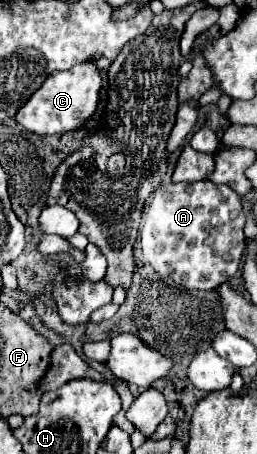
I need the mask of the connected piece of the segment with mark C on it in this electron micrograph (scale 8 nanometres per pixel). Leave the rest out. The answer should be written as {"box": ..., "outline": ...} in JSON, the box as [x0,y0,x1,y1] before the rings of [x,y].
{"box":[17,62,101,136],"outline":[[[83,62],[73,66],[73,70],[65,72],[53,72],[49,78],[41,84],[37,94],[21,106],[17,112],[17,122],[21,122],[23,128],[47,136],[47,134],[61,134],[71,128],[81,126],[87,122],[93,112],[97,110],[97,100],[99,100],[99,88],[101,88],[101,76],[99,70],[93,66],[93,62]]]}

